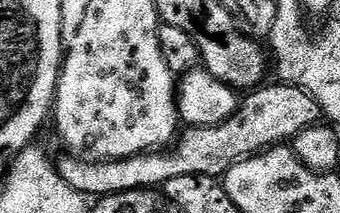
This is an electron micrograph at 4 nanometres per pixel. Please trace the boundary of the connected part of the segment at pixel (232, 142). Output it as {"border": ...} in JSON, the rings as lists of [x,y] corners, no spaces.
{"border":[[[274,84],[275,86],[260,85],[250,91],[240,101],[235,114],[229,120],[225,120],[219,126],[193,126],[184,129],[178,135],[177,141],[170,147],[169,152],[148,152],[138,154],[132,158],[120,158],[118,160],[88,160],[83,156],[66,156],[58,159],[59,175],[77,193],[84,196],[106,196],[109,194],[120,194],[126,190],[150,190],[161,188],[169,180],[177,176],[209,176],[210,178],[222,179],[233,164],[242,162],[244,158],[250,158],[252,154],[262,154],[264,150],[270,150],[272,146],[290,143],[298,134],[305,132],[305,128],[316,125],[320,121],[321,111],[317,100],[309,96],[296,86],[286,84]]]}

